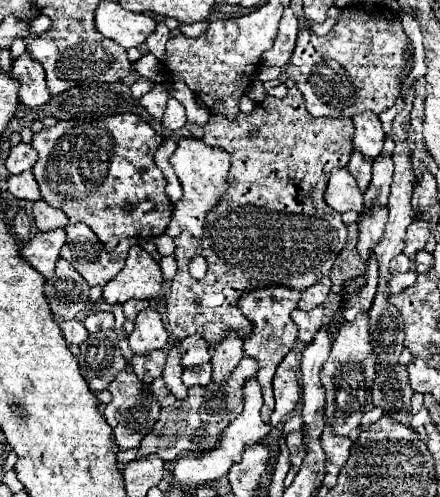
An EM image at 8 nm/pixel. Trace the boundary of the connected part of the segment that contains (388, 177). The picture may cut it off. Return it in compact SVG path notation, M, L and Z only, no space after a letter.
M378 156L372 166L372 182L364 194L366 204L370 200L378 200L378 204L386 206L388 204L388 194L390 194L390 184L392 184L392 172L394 164L390 156Z

